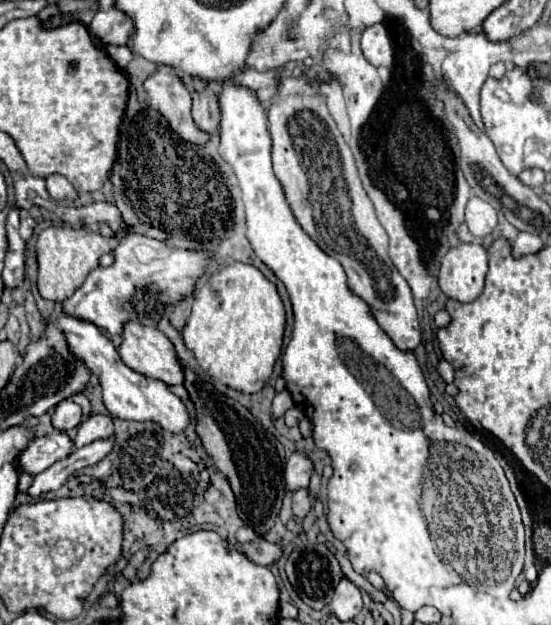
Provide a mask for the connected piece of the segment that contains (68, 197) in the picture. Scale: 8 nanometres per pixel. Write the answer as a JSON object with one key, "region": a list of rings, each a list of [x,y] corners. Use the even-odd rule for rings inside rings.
{"region":[[[49,175],[45,179],[47,183],[47,191],[55,201],[75,201],[79,195],[75,191],[75,187],[63,177],[63,175]]]}

